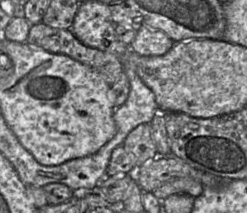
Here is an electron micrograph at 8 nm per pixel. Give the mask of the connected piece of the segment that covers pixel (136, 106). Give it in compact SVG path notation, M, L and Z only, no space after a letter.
M124 67L124 72L127 75L130 82L130 92L126 102L119 108L116 108L113 113L113 119L117 127L116 135L102 146L96 153L90 155L95 156L93 159L100 162L100 172L103 172L105 168L108 167L113 150L123 145L127 135L138 125L148 123L150 124L154 116L161 112L156 101L153 91L145 85L145 83L140 79L137 73L130 67Z

